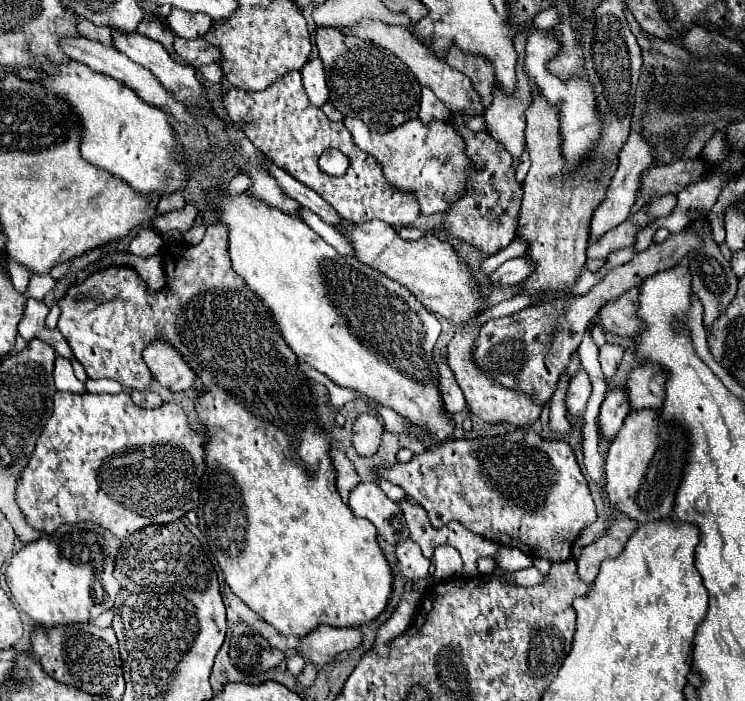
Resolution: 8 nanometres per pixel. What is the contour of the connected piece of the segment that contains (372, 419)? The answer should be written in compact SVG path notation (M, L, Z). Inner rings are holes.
M359 414L353 420L353 446L361 456L371 456L381 444L383 424L375 414Z

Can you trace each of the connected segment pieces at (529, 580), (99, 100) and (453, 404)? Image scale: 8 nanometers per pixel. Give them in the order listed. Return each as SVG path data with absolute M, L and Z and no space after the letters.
M527 568L527 570L517 570L505 576L505 582L515 582L519 586L535 586L545 578L545 574L541 574L537 568Z
M39 58L39 62L39 72L47 74L39 84L45 86L45 92L61 96L81 118L81 154L87 162L119 176L133 190L143 194L159 192L169 196L183 188L181 180L185 166L173 156L175 138L165 112L149 106L131 88L121 86L121 82L111 76L91 70L87 64L71 60L63 66L51 66L47 58Z
M447 360L439 362L439 372L441 372L441 394L443 394L443 402L445 402L445 410L449 414L461 412L465 408L465 396L461 386L457 384L455 374L451 374L451 366Z

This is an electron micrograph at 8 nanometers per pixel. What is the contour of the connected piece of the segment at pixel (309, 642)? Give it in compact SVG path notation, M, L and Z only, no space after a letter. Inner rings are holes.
M317 626L311 634L305 634L297 650L317 666L331 662L337 654L345 650L353 650L361 644L361 632L357 628L333 628L333 626Z

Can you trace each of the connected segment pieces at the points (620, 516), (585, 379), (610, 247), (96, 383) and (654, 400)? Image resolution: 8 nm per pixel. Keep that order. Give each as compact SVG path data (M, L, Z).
M597 484L601 496L603 496L603 502L605 506L609 506L613 510L613 520L609 524L609 528L605 530L605 534L583 548L583 554L581 558L577 560L577 566L579 566L579 578L587 584L587 586L593 586L597 574L599 574L599 564L607 558L615 558L627 544L629 536L637 530L637 522L633 518L627 518L621 510L615 510L607 496L605 496L605 490L603 490L603 484Z
M581 368L573 378L571 378L571 384L569 384L569 390L567 390L567 414L571 416L581 416L583 410L585 410L585 404L591 396L591 378L589 374Z
M631 220L621 222L617 228L613 228L611 232L607 232L599 240L589 240L587 256L589 258L607 258L607 254L611 254L613 250L633 248L637 232L639 232L639 228Z
M87 380L87 392L109 392L109 394L117 394L123 390L123 386L119 382L113 380Z
M643 364L627 378L627 394L631 410L661 408L665 398L667 372L659 364Z

